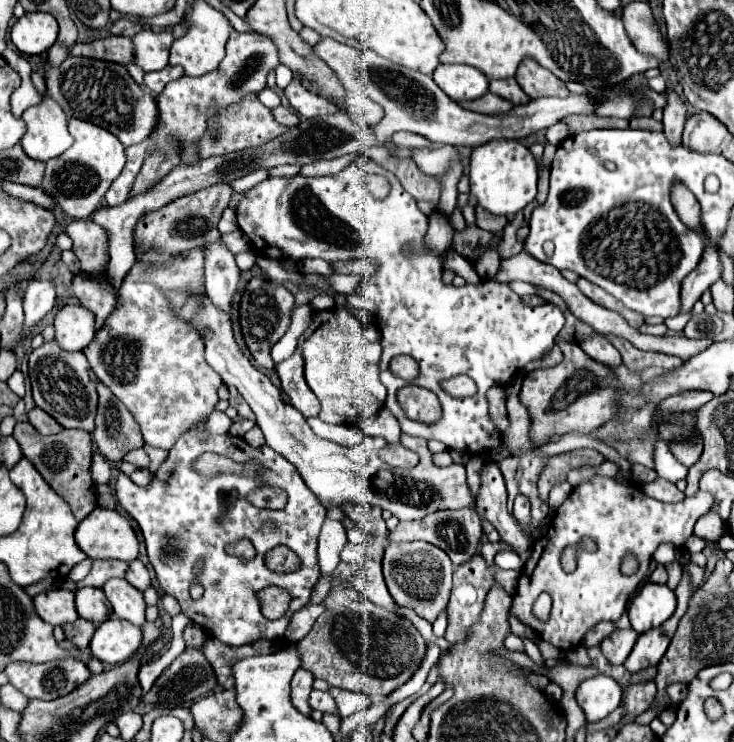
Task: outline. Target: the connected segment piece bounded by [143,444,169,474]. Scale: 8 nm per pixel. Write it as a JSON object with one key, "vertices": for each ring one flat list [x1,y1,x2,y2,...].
{"vertices":[[143,446,145,448,145,452,149,454,149,458,151,458,151,466,149,466,149,470,151,470,151,474,155,474,155,470,163,464,163,460,167,458,167,450,161,450,161,448,153,448,153,446]]}

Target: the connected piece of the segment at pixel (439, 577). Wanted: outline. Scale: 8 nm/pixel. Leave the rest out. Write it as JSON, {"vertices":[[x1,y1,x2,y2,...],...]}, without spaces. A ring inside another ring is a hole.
{"vertices":[[395,542,387,546,383,556,383,576,393,600,399,606,415,610,429,622,433,622,437,614,447,608,451,594,451,574,453,564,449,556,429,542]]}

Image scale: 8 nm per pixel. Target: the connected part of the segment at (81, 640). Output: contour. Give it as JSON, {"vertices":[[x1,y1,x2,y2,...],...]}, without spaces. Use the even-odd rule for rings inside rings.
{"vertices":[[79,618,77,622,73,622,73,624,69,624,69,626,63,626,63,630,65,630,65,638,71,642,71,644,75,644,77,648,87,648,89,646,89,642,91,642,91,638,93,638,93,634,95,634,95,624,93,622,89,622,89,620,83,620,83,618]]}

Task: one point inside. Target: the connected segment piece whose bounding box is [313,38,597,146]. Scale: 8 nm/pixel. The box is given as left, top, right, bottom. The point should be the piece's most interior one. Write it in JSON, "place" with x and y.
{"place":[411,101]}

